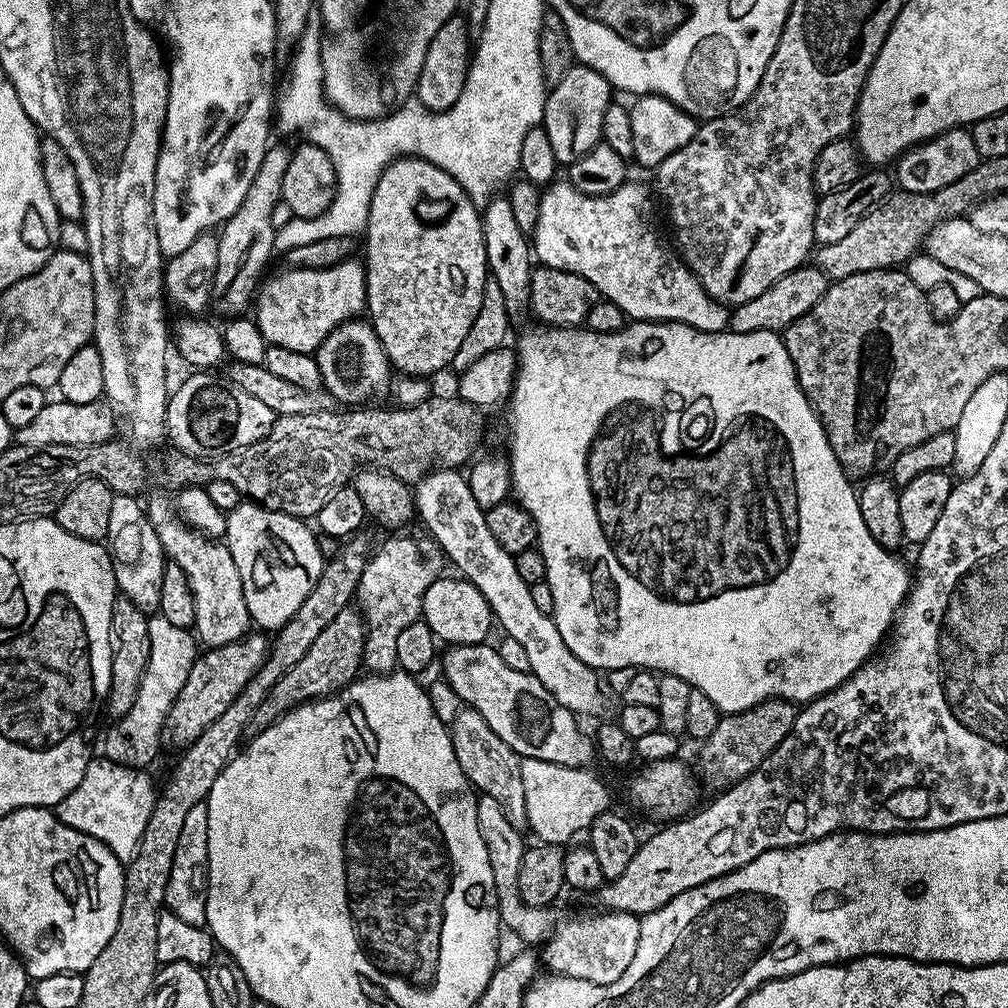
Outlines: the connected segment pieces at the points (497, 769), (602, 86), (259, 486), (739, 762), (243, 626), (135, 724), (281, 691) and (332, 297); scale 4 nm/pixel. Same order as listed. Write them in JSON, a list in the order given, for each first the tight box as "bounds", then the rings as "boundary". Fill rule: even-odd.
[{"bounds":[450,706,527,829],"boundary":[[[464,706],[460,713],[452,719],[450,725],[450,742],[454,746],[456,767],[464,772],[464,779],[471,784],[477,793],[494,798],[514,827],[527,829],[526,790],[522,790],[521,757],[516,755],[490,726],[486,726],[486,718],[478,714],[478,710]]]},{"bounds":[542,63,614,166],"boundary":[[[577,63],[562,78],[562,82],[551,85],[550,91],[547,93],[544,101],[544,118],[542,127],[546,130],[546,134],[550,134],[550,146],[554,150],[554,158],[557,165],[567,166],[575,164],[581,160],[589,150],[602,140],[602,126],[604,119],[608,113],[609,106],[614,103],[614,89],[608,83],[608,79],[602,74],[598,74],[598,70],[587,68],[584,64]]]},{"bounds":[160,394,484,518],"boundary":[[[452,394],[452,396],[435,396],[436,395],[433,395],[431,398],[424,400],[420,404],[395,406],[396,408],[352,406],[347,409],[349,412],[323,412],[323,410],[317,410],[310,414],[278,416],[276,421],[272,423],[272,429],[270,430],[270,434],[266,434],[266,438],[262,438],[258,442],[254,442],[245,448],[239,448],[233,452],[227,452],[224,456],[214,456],[211,457],[211,459],[199,460],[196,456],[191,456],[185,452],[178,452],[175,450],[169,450],[169,452],[162,453],[160,456],[160,480],[166,487],[173,488],[173,490],[179,490],[181,488],[190,488],[193,486],[205,486],[213,479],[221,479],[236,486],[241,497],[247,498],[253,504],[260,504],[264,508],[269,508],[275,512],[281,512],[282,514],[290,514],[291,516],[298,516],[301,518],[315,518],[322,510],[322,506],[326,506],[326,502],[330,502],[330,498],[334,498],[334,494],[338,494],[338,490],[342,490],[346,487],[352,477],[356,475],[357,471],[365,466],[380,468],[383,472],[394,474],[399,480],[412,486],[415,485],[416,481],[422,479],[427,472],[433,471],[433,468],[436,465],[441,464],[445,468],[459,469],[461,466],[467,465],[469,461],[473,459],[472,451],[479,446],[480,435],[484,432],[484,420],[480,417],[483,416],[481,409],[475,408],[470,402],[461,400],[459,395],[456,394]]]},{"bounds":[699,698,797,790],"boundary":[[[773,698],[764,700],[745,712],[721,715],[714,734],[699,745],[700,768],[716,790],[744,780],[790,734],[796,721],[797,705],[791,700]]]},{"bounds":[146,496,252,649],"boundary":[[[152,496],[149,500],[146,500],[148,518],[154,526],[154,530],[157,531],[158,541],[164,547],[164,555],[171,563],[182,566],[182,570],[188,576],[194,606],[196,607],[194,632],[199,643],[209,649],[214,649],[242,639],[250,632],[252,615],[246,610],[246,594],[242,594],[242,577],[238,575],[238,566],[234,566],[234,558],[230,554],[227,543],[206,536],[202,532],[195,532],[193,528],[189,528],[184,523],[183,519],[173,511],[173,508],[173,501],[167,500],[164,496]]]},{"bounds":[103,614,198,769],"boundary":[[[159,614],[148,616],[150,626],[150,662],[146,662],[146,674],[142,674],[142,686],[138,686],[138,698],[126,715],[104,736],[103,755],[122,768],[147,769],[162,749],[161,732],[172,704],[198,655],[198,640],[189,629],[174,626]]]},{"bounds":[251,606,366,730],"boundary":[[[349,606],[342,610],[342,614],[334,617],[334,622],[314,638],[314,643],[310,645],[310,650],[282,678],[278,678],[278,683],[266,694],[262,701],[262,706],[254,713],[251,727],[259,730],[268,728],[279,716],[285,714],[298,704],[305,704],[307,700],[319,700],[322,696],[331,696],[333,692],[340,692],[348,687],[353,680],[357,679],[362,672],[364,660],[364,643],[366,642],[366,628],[364,618],[355,607]]]},{"bounds":[254,258,368,353],"boundary":[[[356,258],[324,269],[289,267],[285,271],[277,276],[269,275],[254,297],[254,319],[269,345],[315,353],[338,325],[357,319],[365,311],[368,299],[364,281],[366,268]]]}]

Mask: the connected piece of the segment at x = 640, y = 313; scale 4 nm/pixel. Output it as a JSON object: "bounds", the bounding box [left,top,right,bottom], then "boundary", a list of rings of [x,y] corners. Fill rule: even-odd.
{"bounds":[530,182,730,332],"boundary":[[[553,182],[543,189],[538,206],[538,222],[530,234],[530,248],[543,267],[557,268],[586,278],[603,299],[621,308],[629,321],[669,320],[703,332],[722,332],[729,327],[730,312],[712,299],[683,259],[660,241],[652,229],[653,193],[644,184],[626,182],[605,196],[582,194],[573,184]]]}

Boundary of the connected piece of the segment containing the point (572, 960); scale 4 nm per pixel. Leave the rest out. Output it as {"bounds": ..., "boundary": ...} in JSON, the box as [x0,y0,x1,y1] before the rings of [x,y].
{"bounds":[542,910,640,984],"boundary":[[[599,910],[593,916],[576,916],[573,920],[564,920],[552,932],[548,945],[542,952],[542,960],[548,963],[547,971],[557,976],[569,976],[585,980],[591,984],[609,984],[626,974],[626,966],[634,962],[634,950],[638,950],[638,934],[640,933],[640,917],[632,912],[614,912]]]}

